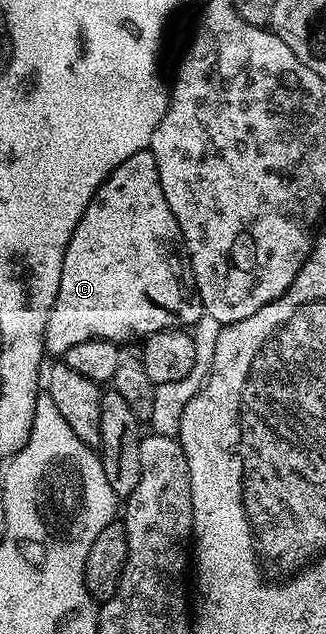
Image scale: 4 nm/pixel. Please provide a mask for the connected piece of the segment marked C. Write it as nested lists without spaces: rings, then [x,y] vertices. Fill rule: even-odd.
[[[148,150],[132,154],[132,158],[128,158],[128,162],[120,162],[120,166],[116,166],[116,170],[112,170],[112,174],[96,190],[92,202],[88,202],[88,206],[68,242],[64,262],[60,270],[60,286],[56,294],[56,302],[48,314],[45,339],[46,352],[49,355],[54,355],[54,358],[62,358],[65,357],[68,350],[72,350],[72,346],[80,346],[82,342],[88,342],[89,340],[123,342],[122,340],[130,340],[133,336],[145,338],[153,332],[186,330],[195,324],[203,314],[202,300],[198,296],[198,287],[194,285],[194,273],[190,271],[187,257],[180,247],[178,223],[164,198],[164,190],[160,186],[160,170],[156,170],[156,158]]]

